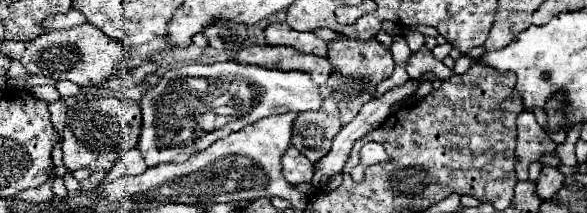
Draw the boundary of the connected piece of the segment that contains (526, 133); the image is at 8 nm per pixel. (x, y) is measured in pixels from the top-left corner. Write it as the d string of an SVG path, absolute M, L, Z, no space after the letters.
M524 110L518 120L518 140L516 140L516 174L518 180L528 180L528 164L544 154L556 150L556 142L544 132L530 110Z

